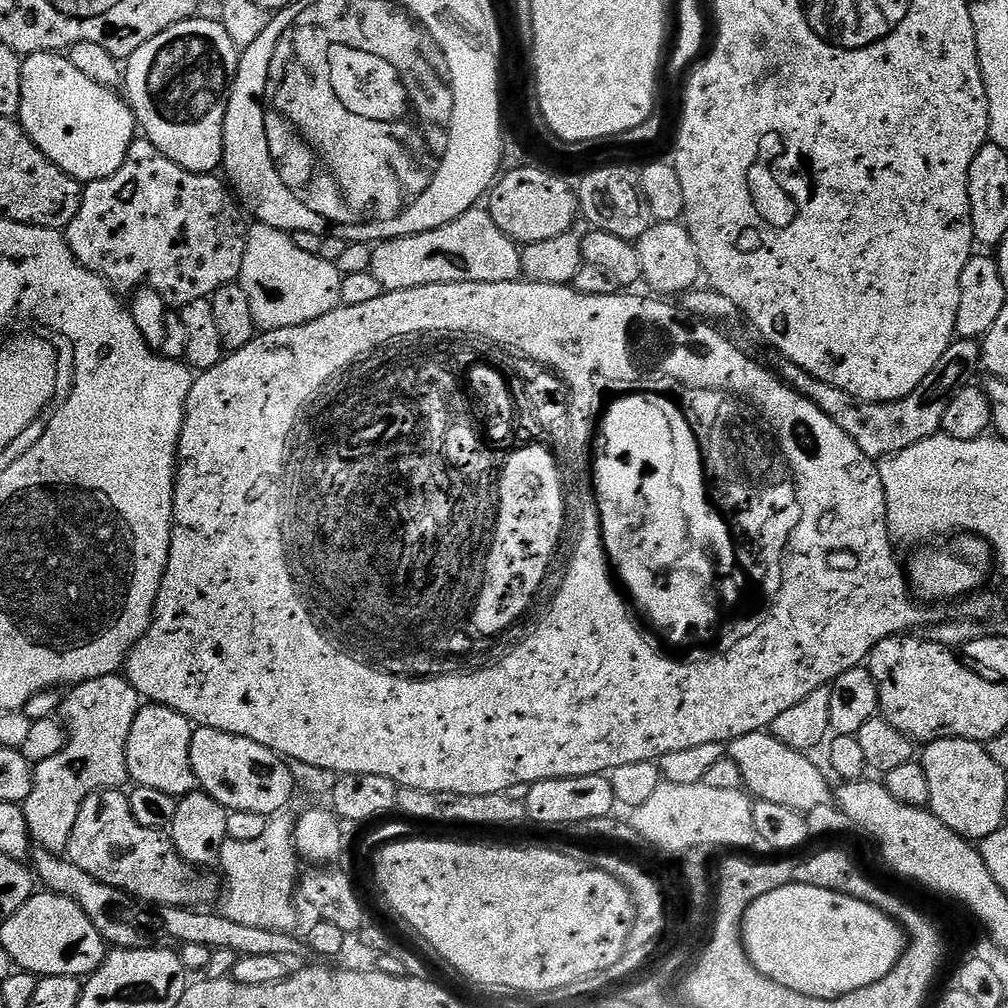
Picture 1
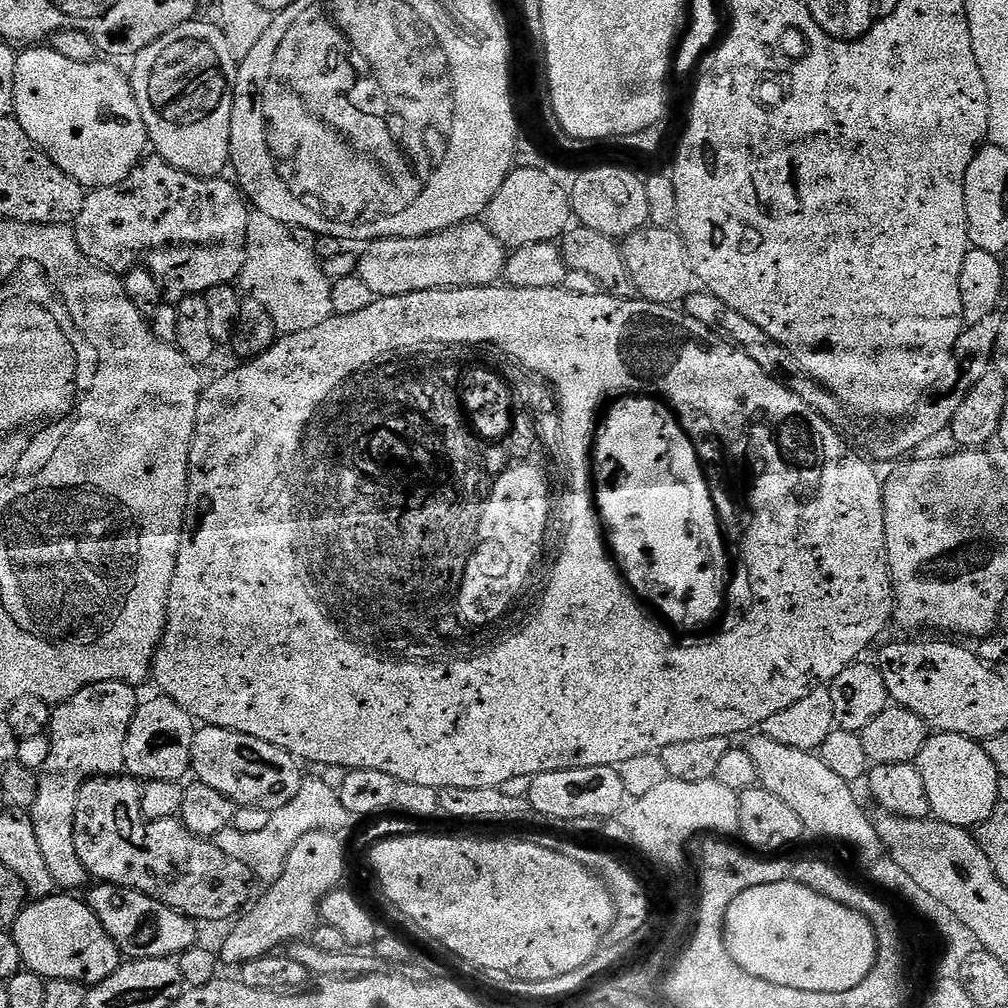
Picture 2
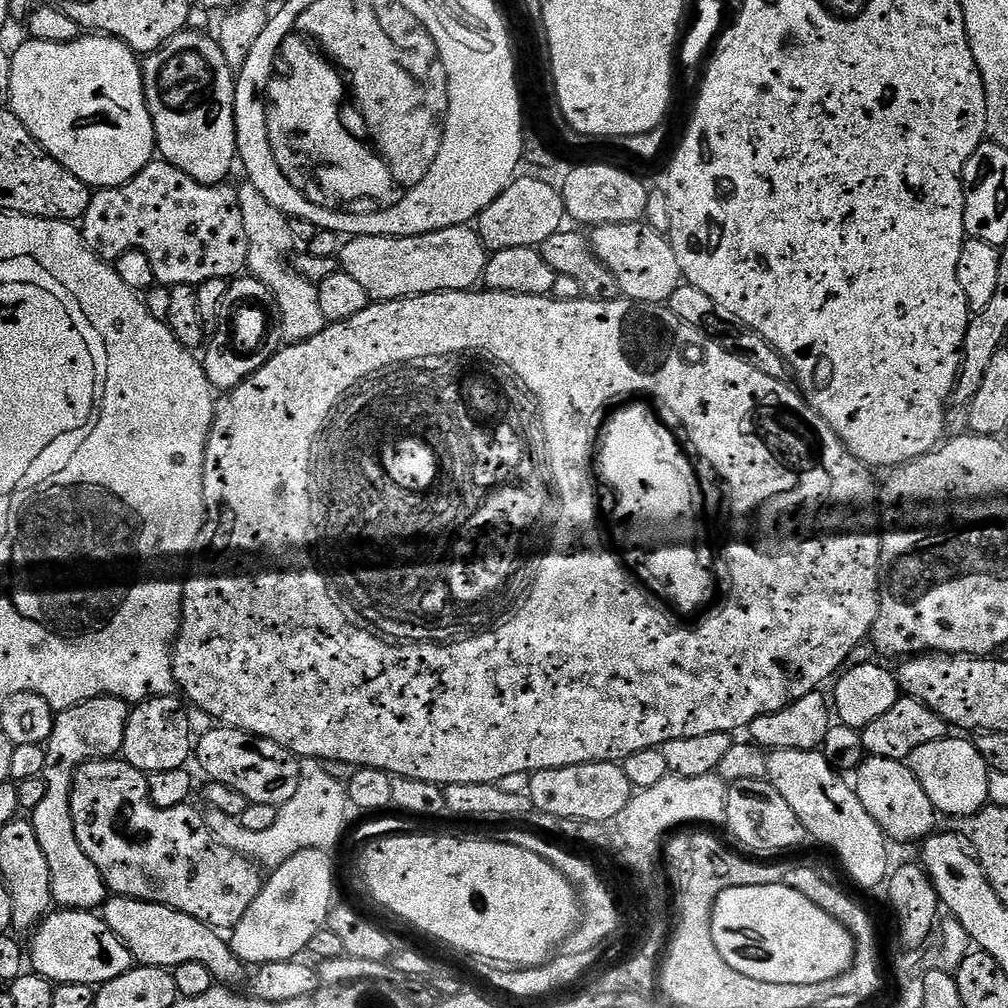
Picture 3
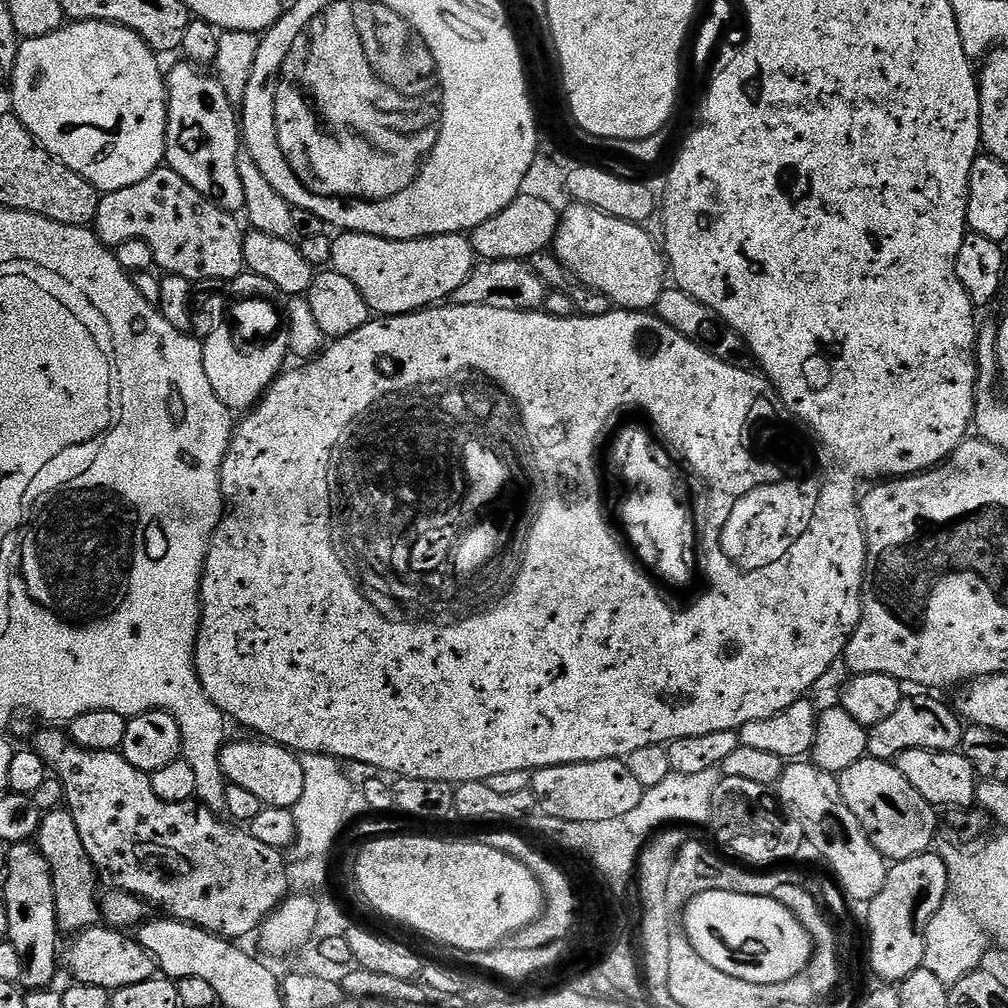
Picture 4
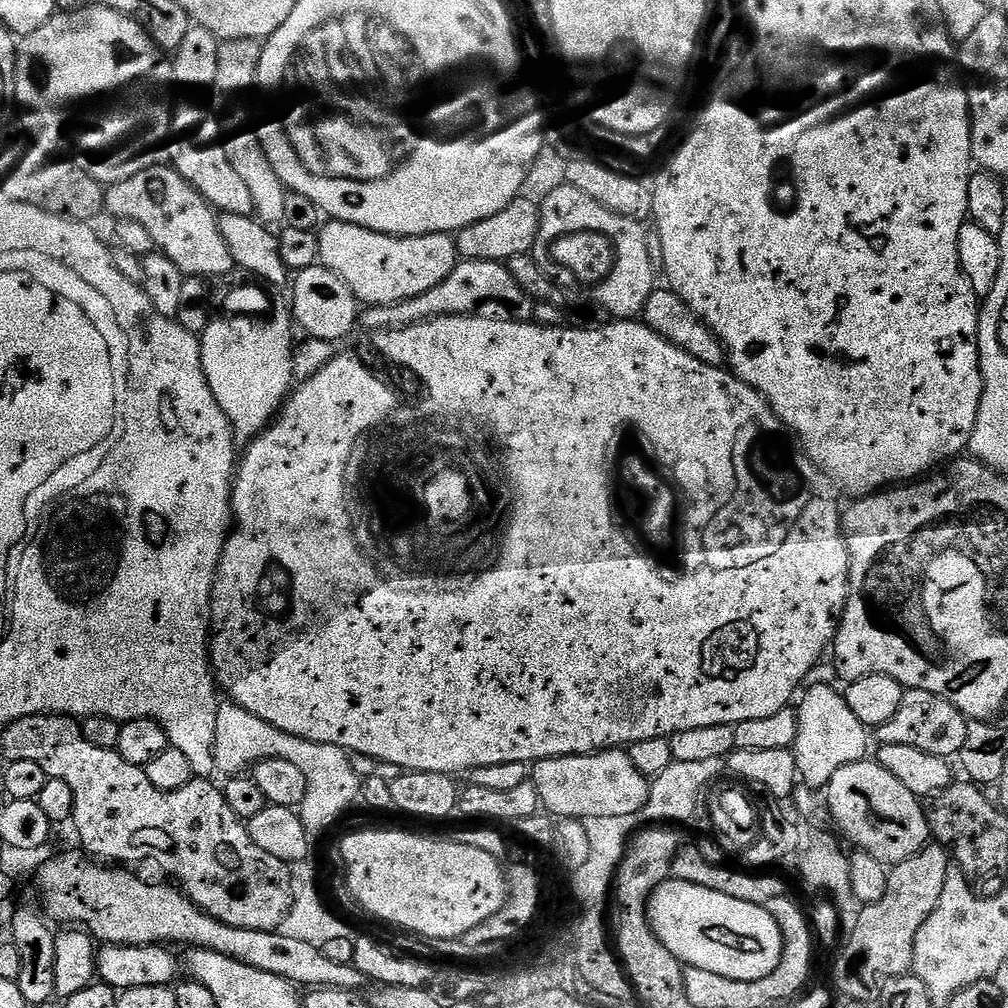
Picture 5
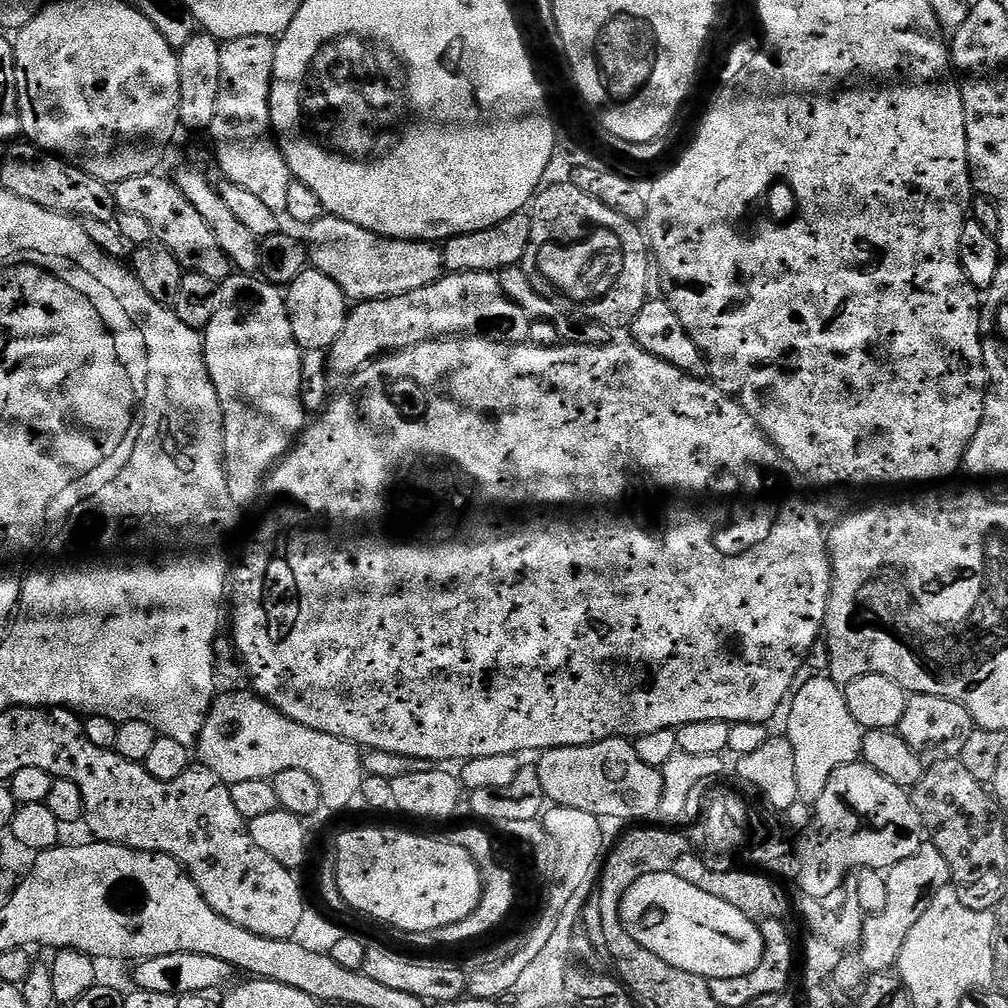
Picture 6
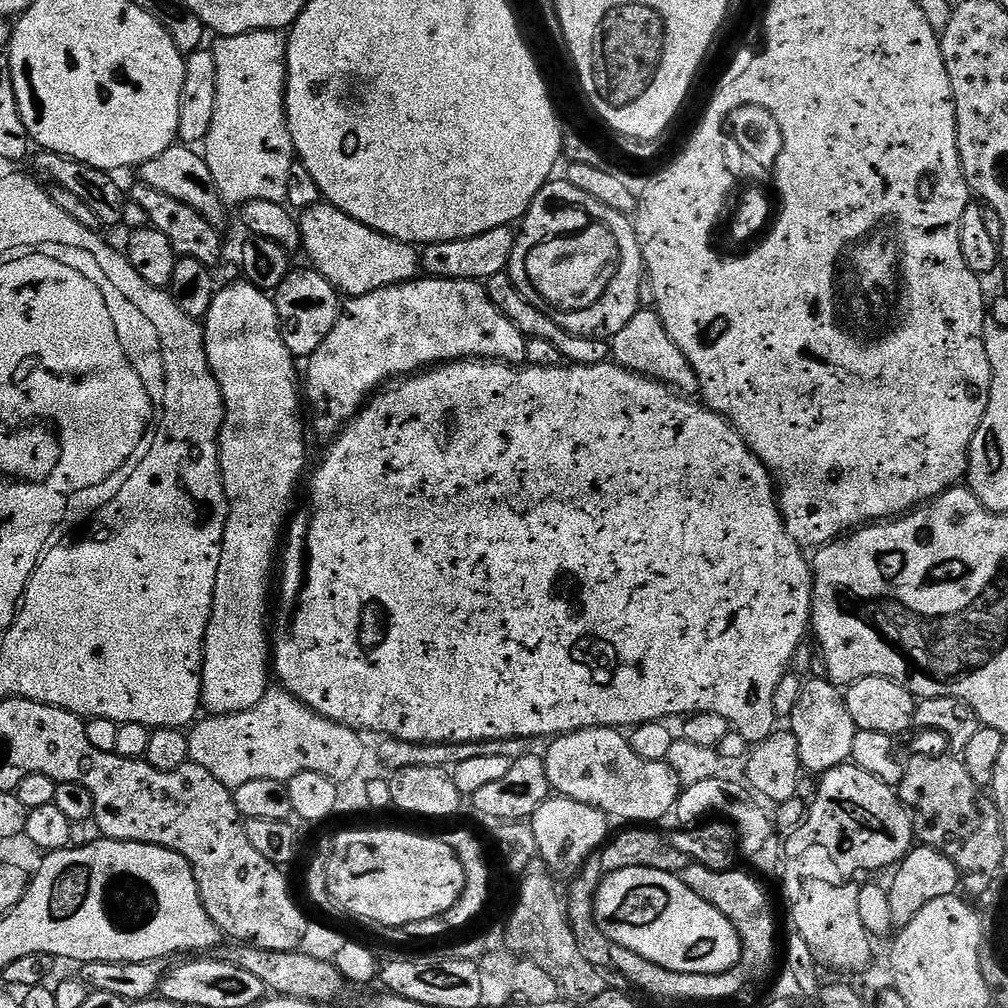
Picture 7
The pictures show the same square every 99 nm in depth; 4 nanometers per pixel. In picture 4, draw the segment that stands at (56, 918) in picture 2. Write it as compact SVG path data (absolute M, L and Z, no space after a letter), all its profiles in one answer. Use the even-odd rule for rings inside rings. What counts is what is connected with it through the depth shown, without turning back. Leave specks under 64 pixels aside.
M93 926L77 932L71 937L72 945L68 948L68 968L72 971L71 979L77 984L89 984L90 986L102 986L109 990L115 990L122 986L134 986L138 982L146 982L157 975L156 959L140 945L139 939L130 937L123 931L111 926Z

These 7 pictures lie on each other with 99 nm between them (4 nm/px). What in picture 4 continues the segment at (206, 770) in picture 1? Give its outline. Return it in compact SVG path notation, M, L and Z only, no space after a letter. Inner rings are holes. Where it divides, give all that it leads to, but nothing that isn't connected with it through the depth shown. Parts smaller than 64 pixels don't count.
M248 738L252 740L236 740L233 744L225 743L220 750L220 775L228 784L234 786L242 786L242 790L250 790L250 794L255 794L265 806L270 808L295 808L300 804L302 798L302 790L306 790L306 774L302 774L302 762L300 756L295 752L291 752L289 748L282 747L281 744L274 744L271 740L265 740L263 738Z

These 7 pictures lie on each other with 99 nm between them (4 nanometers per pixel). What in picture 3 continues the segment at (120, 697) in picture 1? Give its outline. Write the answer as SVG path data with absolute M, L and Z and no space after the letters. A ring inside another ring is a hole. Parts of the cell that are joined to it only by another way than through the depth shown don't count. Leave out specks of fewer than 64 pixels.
M117 696L90 698L78 706L69 706L65 712L55 713L53 733L46 743L43 778L46 795L42 803L30 813L34 834L38 834L38 846L46 854L50 866L50 890L52 903L60 910L100 910L110 893L108 883L102 878L98 866L90 862L78 834L74 834L74 818L70 798L76 771L91 760L111 760L124 751L126 722L130 705Z

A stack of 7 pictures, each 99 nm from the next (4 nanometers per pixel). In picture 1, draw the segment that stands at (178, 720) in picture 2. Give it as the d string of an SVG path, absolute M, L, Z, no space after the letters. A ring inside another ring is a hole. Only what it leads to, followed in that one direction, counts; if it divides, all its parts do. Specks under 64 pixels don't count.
M145 703L130 726L130 738L126 746L126 766L133 785L150 790L162 790L162 794L174 797L189 796L198 785L194 766L190 762L190 746L194 725L167 704Z

